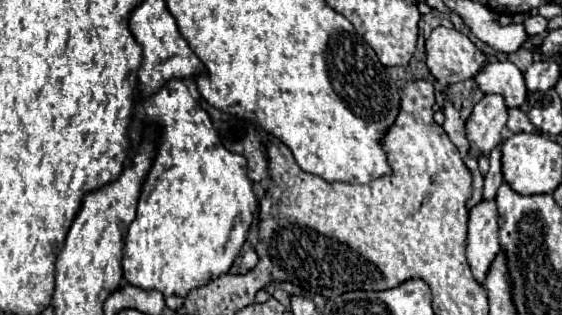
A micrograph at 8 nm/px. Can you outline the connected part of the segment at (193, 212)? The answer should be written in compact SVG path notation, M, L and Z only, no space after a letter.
M171 79L149 99L137 101L135 121L129 129L133 151L139 143L145 123L157 123L161 127L161 141L153 159L153 167L141 189L137 217L129 225L125 237L123 275L135 287L155 289L163 295L185 297L189 291L207 285L231 269L253 223L257 197L247 177L247 159L239 157L239 153L223 149L209 115L203 109L197 109L195 99L181 79Z

